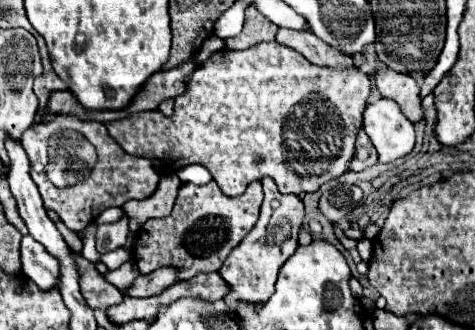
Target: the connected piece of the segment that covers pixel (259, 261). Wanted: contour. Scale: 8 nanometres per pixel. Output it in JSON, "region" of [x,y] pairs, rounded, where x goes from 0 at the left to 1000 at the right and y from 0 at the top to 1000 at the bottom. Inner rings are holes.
{"region":[[[558,536],[554,548],[554,579],[558,603],[549,621],[549,652],[545,670],[533,682],[524,712],[482,767],[474,785],[474,803],[461,815],[461,833],[469,852],[482,864],[482,888],[469,900],[478,918],[478,936],[486,948],[499,948],[499,924],[507,912],[533,918],[533,924],[554,924],[566,912],[566,900],[579,888],[579,852],[583,852],[583,821],[617,773],[617,755],[625,755],[625,706],[638,682],[642,633],[638,615],[625,591],[596,591],[579,567],[579,548],[571,536]]]}

